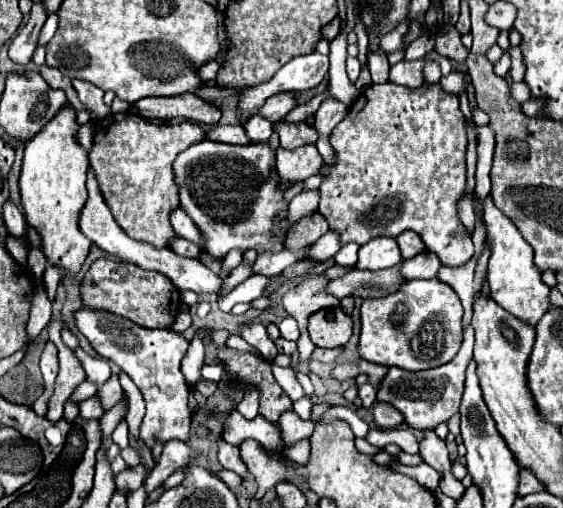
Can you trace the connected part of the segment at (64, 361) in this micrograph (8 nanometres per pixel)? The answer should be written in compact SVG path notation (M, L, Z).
M51 320L49 322L49 340L59 348L59 372L55 380L55 392L49 400L49 412L47 420L59 422L63 418L63 404L71 396L83 380L86 379L82 364L70 348L67 348L61 340L57 340L57 328L63 328L63 320Z

